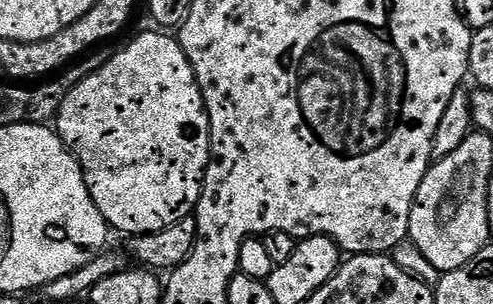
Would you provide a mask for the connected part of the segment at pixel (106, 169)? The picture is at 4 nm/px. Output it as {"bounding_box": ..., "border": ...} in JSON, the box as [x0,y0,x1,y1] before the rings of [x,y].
{"bounding_box":[53,33,211,236],"border":[[[159,33],[163,34],[139,34],[124,50],[116,49],[111,55],[111,59],[100,70],[93,72],[85,80],[81,80],[81,84],[77,84],[77,88],[73,88],[73,92],[69,92],[69,96],[65,96],[53,122],[59,139],[70,148],[71,155],[81,164],[85,184],[89,188],[89,196],[93,196],[93,204],[97,204],[101,216],[105,216],[108,227],[112,231],[120,230],[123,236],[161,232],[161,228],[169,228],[169,224],[177,224],[177,220],[192,217],[195,213],[195,205],[199,203],[199,197],[203,191],[203,177],[211,159],[209,116],[193,68],[185,56],[185,52],[179,47],[178,41],[172,35],[171,38],[167,35],[170,33]]]}

